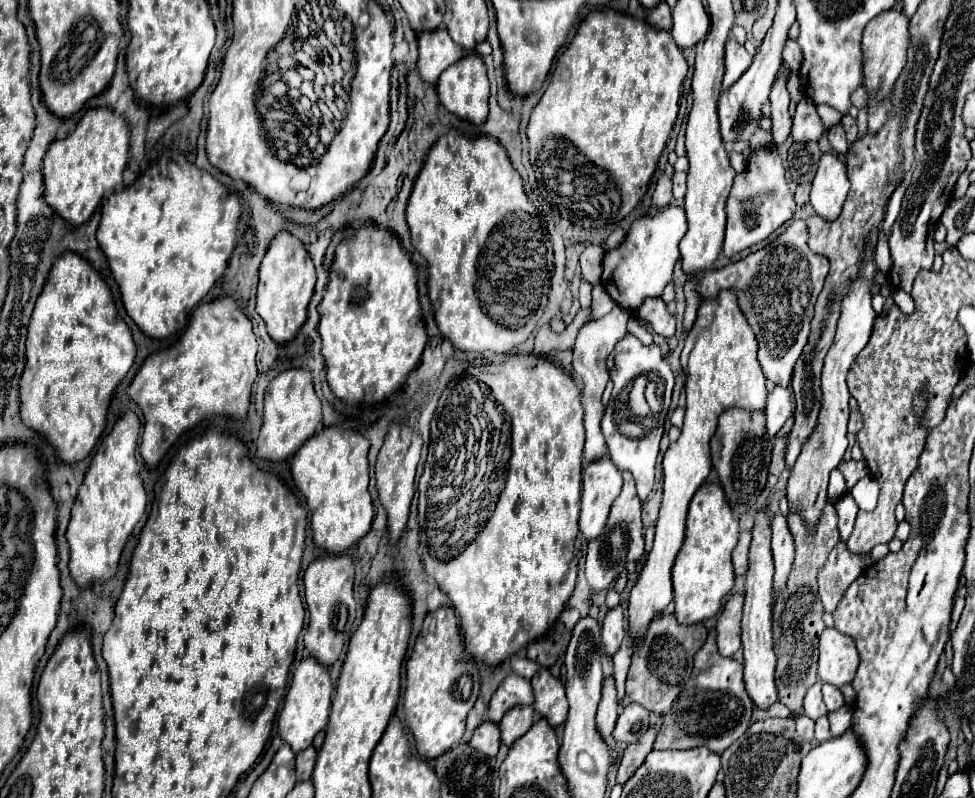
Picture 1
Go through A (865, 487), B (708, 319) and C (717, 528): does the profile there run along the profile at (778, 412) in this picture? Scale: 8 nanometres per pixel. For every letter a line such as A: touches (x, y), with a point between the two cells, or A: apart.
A: apart
B: touches (766, 401)
C: apart

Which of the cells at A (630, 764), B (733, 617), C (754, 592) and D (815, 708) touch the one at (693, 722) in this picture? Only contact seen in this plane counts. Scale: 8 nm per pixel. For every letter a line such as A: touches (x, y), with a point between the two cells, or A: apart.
A: touches (654, 740)
B: touches (717, 646)
C: touches (745, 687)
D: apart

